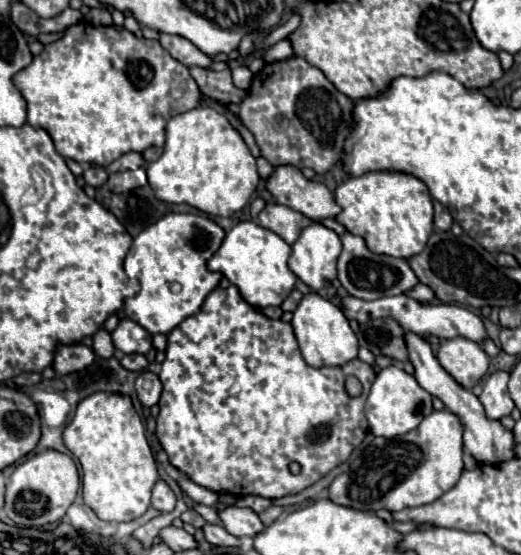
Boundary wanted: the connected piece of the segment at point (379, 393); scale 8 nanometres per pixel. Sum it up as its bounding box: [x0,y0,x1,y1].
[366,367,434,439]

